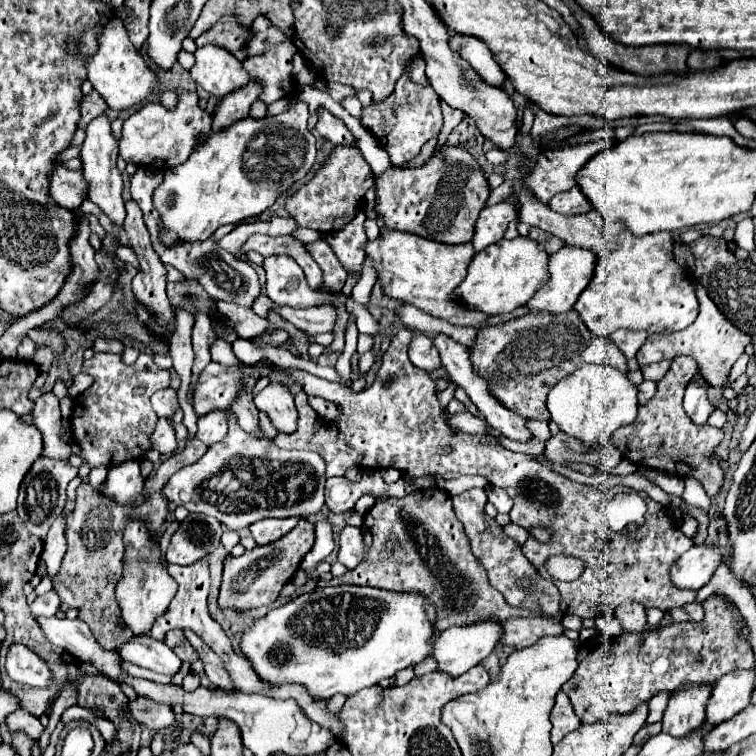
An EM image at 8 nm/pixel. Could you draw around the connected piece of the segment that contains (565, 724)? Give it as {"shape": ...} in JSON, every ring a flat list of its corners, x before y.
{"shape":[[558,692,556,704,554,704,550,716,552,716,552,726,554,726,550,740,552,740,554,744,558,744,568,732,578,730,580,724,582,724,580,718,574,714,572,704,570,704,570,700,568,700,568,696,566,696,564,692]]}

